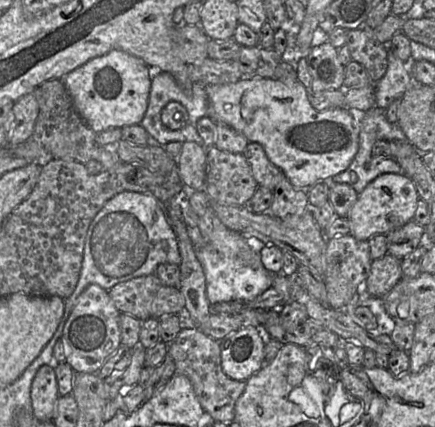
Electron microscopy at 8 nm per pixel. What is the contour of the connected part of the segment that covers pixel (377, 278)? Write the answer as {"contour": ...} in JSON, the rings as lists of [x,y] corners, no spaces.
{"contour":[[[388,253],[373,260],[364,291],[371,297],[383,298],[402,279],[401,263],[401,259]]]}

